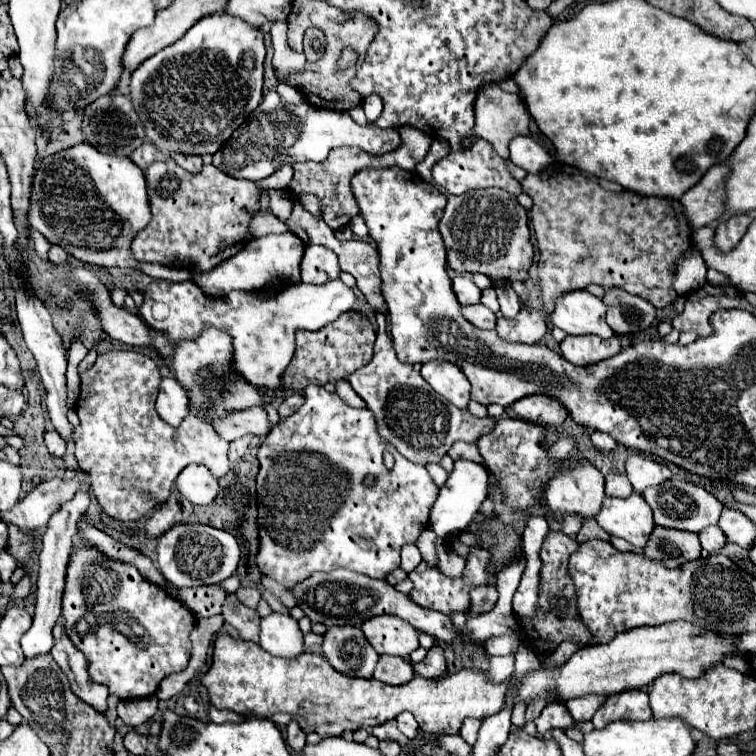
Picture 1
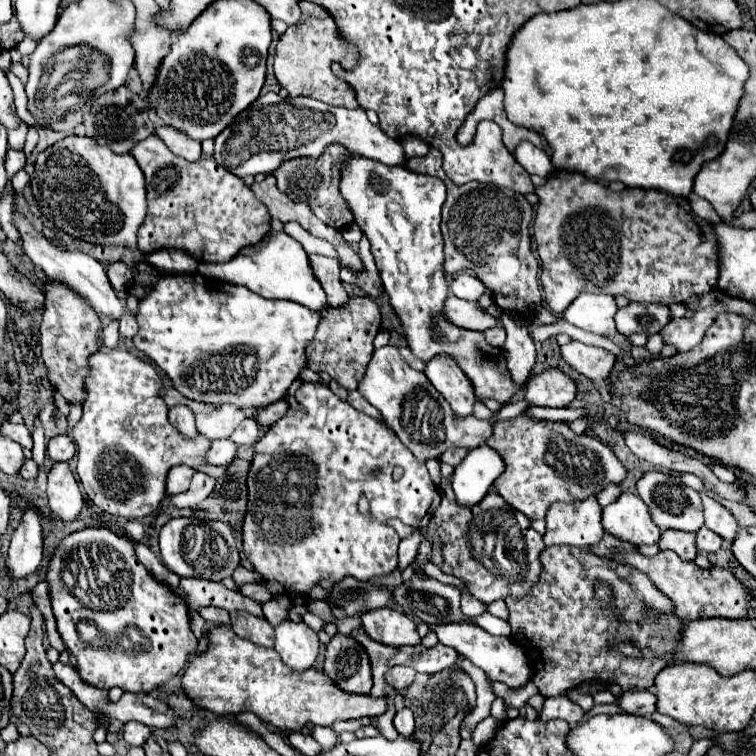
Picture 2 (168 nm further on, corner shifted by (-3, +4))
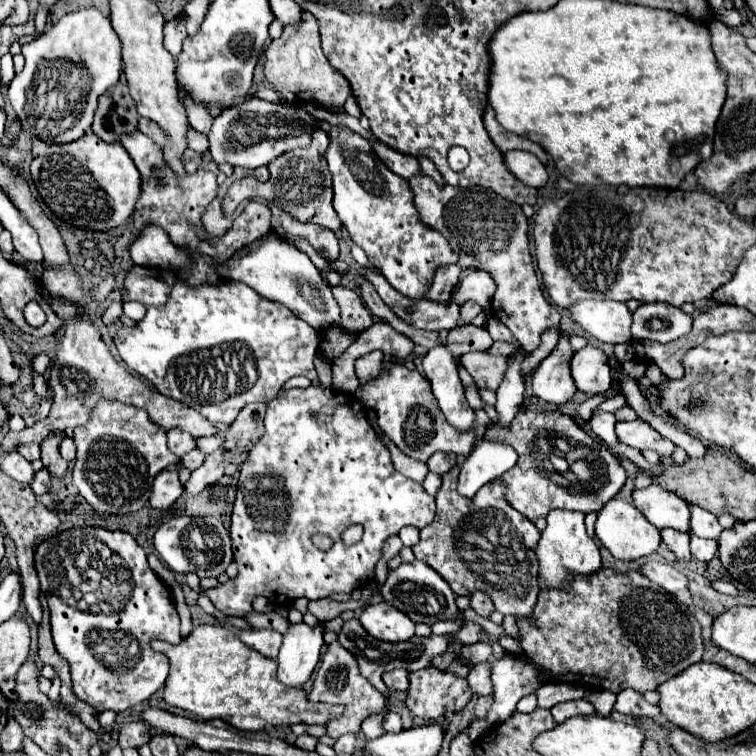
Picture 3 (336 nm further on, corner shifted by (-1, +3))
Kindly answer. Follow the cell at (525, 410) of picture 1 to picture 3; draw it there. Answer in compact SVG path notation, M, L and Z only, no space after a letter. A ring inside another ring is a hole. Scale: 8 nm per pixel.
M562 333L556 349L538 365L536 373L532 375L532 389L534 395L542 401L564 405L576 393L576 385L570 375L570 359L574 349L570 347L570 337Z

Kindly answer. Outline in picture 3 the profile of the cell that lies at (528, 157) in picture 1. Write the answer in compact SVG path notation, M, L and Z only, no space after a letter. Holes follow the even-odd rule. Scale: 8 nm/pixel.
M506 151L504 163L508 171L528 187L542 189L548 183L546 167L528 151Z

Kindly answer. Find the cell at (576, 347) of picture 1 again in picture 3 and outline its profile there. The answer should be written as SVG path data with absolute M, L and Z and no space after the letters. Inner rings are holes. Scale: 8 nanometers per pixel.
M586 345L584 349L574 353L572 377L574 377L576 389L582 393L596 395L596 393L608 391L610 389L608 357L600 349Z

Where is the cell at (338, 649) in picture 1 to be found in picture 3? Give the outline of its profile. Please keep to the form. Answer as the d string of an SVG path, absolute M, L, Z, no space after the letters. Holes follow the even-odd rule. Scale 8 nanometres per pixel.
M338 641L330 643L322 661L320 661L320 669L316 671L316 679L312 685L312 691L308 695L310 701L322 701L322 697L332 697L334 705L344 705L344 713L340 717L330 719L330 723L326 723L328 735L332 739L338 739L340 735L346 733L360 733L360 725L366 717L372 715L380 715L384 713L386 707L386 699L382 693L378 693L358 671L358 663L354 659L354 655L350 655L350 651L346 651Z

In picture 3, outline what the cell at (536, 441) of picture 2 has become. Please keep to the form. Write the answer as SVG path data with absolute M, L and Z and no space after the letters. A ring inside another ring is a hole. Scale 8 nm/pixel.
M522 409L514 417L510 429L498 429L492 425L488 431L490 437L508 441L518 453L516 467L506 471L502 479L508 485L506 497L510 505L530 521L546 517L552 509L598 513L626 483L626 471L618 459L590 439L574 419L560 411L538 413ZM574 463L578 463L578 469ZM602 471L606 471L606 475L600 475Z

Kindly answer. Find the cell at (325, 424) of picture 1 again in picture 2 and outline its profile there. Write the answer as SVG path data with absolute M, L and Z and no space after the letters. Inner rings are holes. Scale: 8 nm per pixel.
M304 382L296 394L294 394L296 402L300 404L298 412L288 410L288 414L284 418L280 418L276 424L272 424L268 428L268 432L254 444L254 460L250 466L250 474L248 474L248 510L246 510L246 518L244 518L244 554L246 558L254 564L254 570L260 572L264 576L264 580L278 580L286 590L290 590L290 594L302 594L306 596L314 584L318 580L330 580L330 582L338 582L344 576L356 576L358 580L370 580L376 576L386 576L392 574L398 566L398 544L400 544L400 536L398 532L388 524L392 518L402 520L404 524L410 524L414 528L422 528L428 526L428 522L432 520L432 514L436 512L436 508L440 506L440 490L438 486L434 486L434 482L430 480L430 474L426 470L426 464L416 460L406 448L404 444L396 438L396 434L392 430L388 430L388 426L378 420L372 418L356 408L352 408L346 400L340 400L328 386L324 384L312 384L312 382ZM396 466L402 468L402 476L396 480ZM360 496L366 496L370 502L370 512L362 514L358 510L358 500Z

